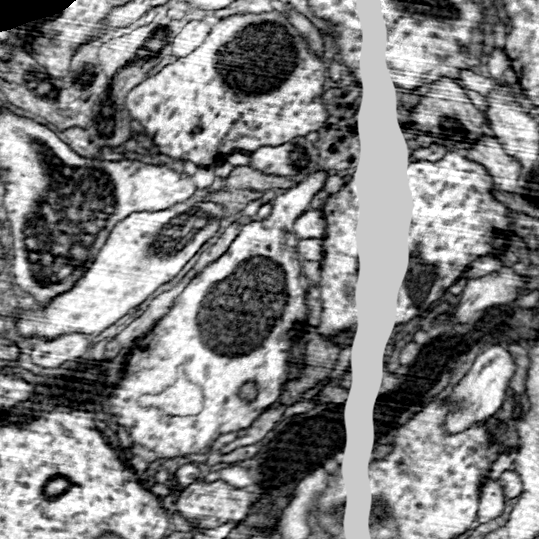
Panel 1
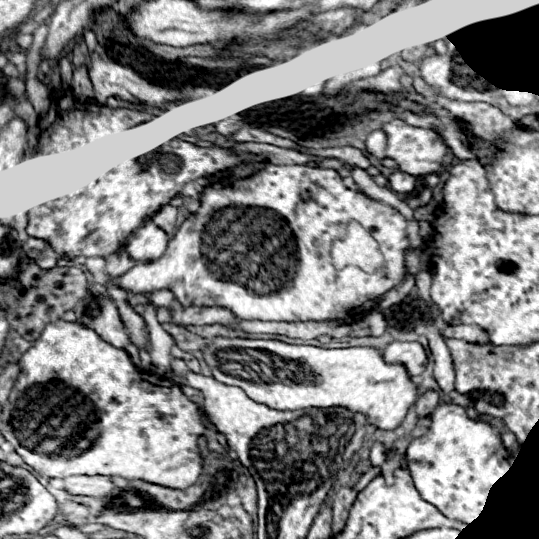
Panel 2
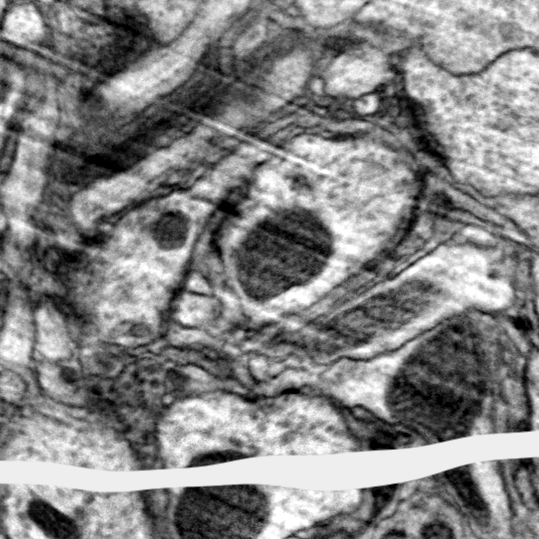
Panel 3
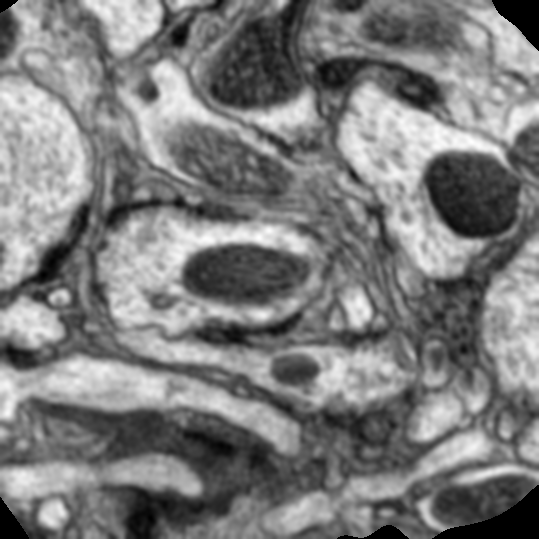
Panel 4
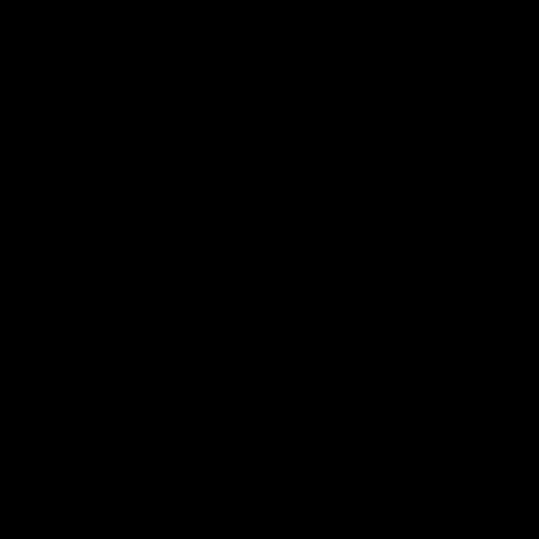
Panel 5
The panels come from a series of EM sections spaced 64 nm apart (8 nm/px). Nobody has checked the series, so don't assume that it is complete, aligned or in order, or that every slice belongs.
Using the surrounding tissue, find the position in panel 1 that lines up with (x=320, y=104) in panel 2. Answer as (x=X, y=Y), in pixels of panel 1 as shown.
(x=322, y=458)

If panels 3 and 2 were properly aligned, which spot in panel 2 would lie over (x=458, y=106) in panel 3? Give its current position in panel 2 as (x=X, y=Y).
(x=477, y=231)

